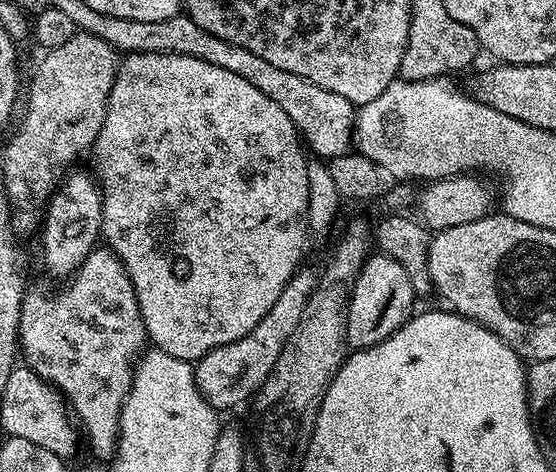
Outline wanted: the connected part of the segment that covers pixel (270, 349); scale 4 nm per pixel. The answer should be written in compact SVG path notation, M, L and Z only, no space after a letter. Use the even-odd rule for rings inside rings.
M299 268L284 284L284 292L280 292L280 300L272 304L268 316L248 332L246 338L232 340L232 344L224 344L220 348L212 348L194 366L194 379L208 404L219 412L230 410L233 406L249 403L258 389L268 380L276 360L280 360L280 352L284 352L284 344L288 344L288 336L292 336L292 328L300 324L300 316L312 296L318 283L315 271Z

